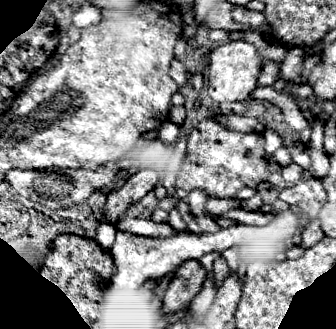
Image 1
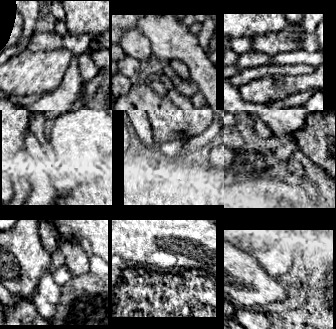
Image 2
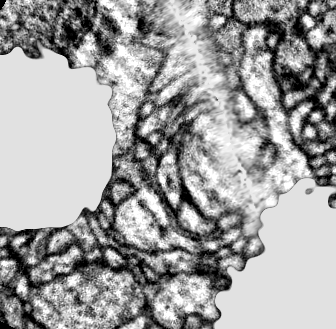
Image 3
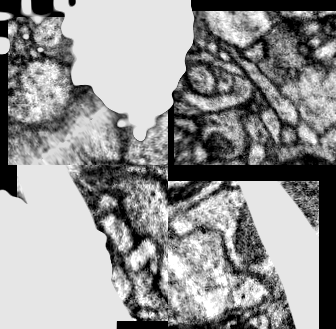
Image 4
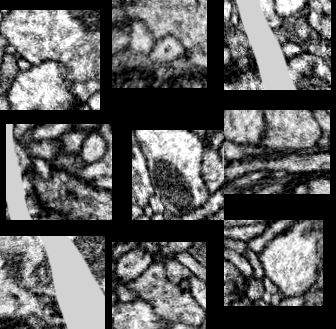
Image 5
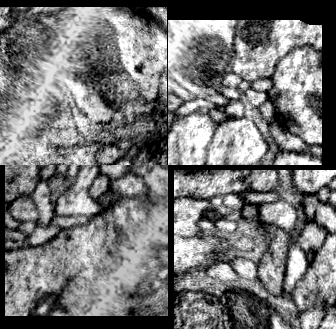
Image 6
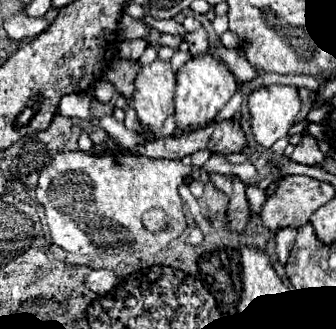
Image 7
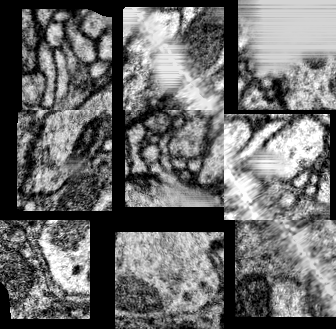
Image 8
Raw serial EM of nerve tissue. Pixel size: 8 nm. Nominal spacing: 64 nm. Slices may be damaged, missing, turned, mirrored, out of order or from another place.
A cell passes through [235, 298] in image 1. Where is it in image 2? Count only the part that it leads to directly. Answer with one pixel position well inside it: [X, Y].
[275, 43]

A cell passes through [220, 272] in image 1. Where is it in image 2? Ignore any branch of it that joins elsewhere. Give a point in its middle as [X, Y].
[249, 60]

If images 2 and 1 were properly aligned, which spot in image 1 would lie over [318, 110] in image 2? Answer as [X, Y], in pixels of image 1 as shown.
[118, 285]

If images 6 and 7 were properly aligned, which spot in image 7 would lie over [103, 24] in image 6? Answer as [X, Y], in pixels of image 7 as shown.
[83, 177]

